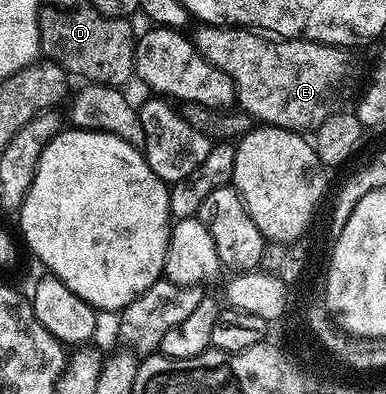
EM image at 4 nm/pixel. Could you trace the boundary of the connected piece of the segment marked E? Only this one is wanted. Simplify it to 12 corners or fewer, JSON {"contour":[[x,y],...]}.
{"contour":[[195,25],[253,121],[301,134],[345,107],[343,47]]}

